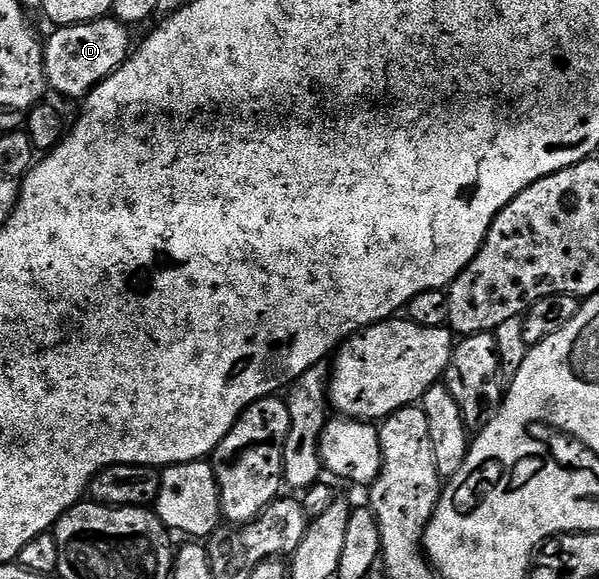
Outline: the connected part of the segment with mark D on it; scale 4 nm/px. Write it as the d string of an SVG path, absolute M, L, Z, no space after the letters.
M103 18L87 24L73 24L67 28L58 26L44 44L46 57L46 82L62 96L85 97L102 80L126 61L132 51L131 29L121 20Z

